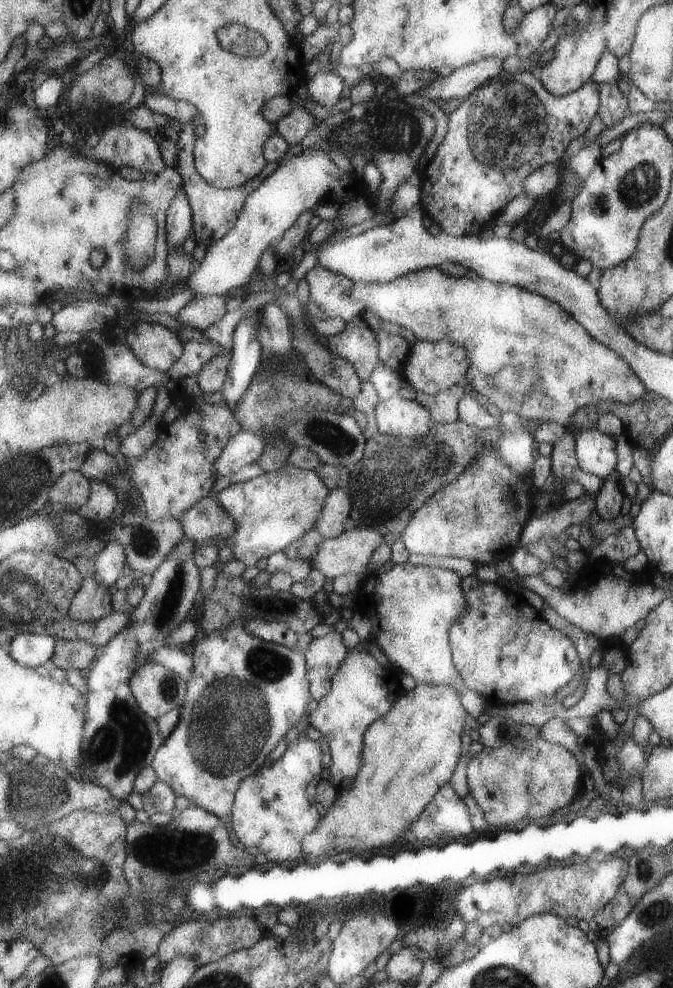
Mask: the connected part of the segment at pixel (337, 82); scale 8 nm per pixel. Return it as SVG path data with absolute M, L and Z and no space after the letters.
M323 68L305 85L311 100L330 107L341 100L346 84L339 73Z

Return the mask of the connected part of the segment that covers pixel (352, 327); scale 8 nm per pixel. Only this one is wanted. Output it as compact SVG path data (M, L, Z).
M363 315L345 324L344 329L328 339L328 347L355 365L362 381L369 380L380 361L380 342Z

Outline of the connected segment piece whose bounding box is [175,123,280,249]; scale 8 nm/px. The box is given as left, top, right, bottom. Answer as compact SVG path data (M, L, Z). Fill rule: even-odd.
M184 123L181 125L179 138L176 149L178 155L176 157L175 169L181 178L183 178L183 186L181 189L187 195L192 206L194 214L194 236L198 244L201 244L205 249L221 240L232 228L235 226L240 212L245 206L249 195L269 176L271 176L276 168L280 166L277 162L267 162L261 174L257 174L253 180L249 180L247 184L237 188L217 188L210 185L205 180L196 167L196 158L194 155L194 148L197 142L197 134L195 134L195 124Z

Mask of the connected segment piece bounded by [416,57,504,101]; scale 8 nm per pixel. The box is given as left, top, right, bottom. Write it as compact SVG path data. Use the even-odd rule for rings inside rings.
M497 57L480 60L454 69L449 76L441 77L422 88L417 95L430 100L465 100L477 88L503 74L504 62Z

